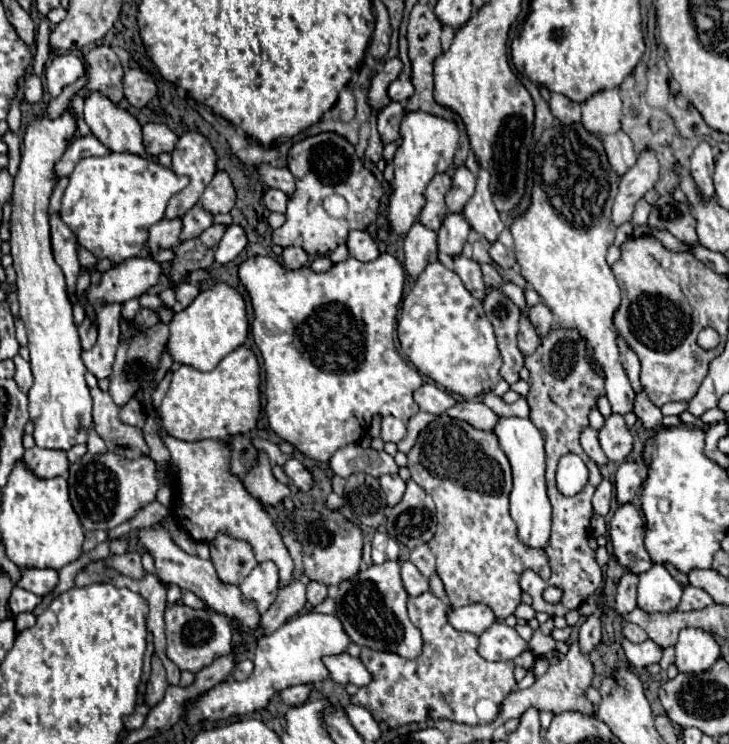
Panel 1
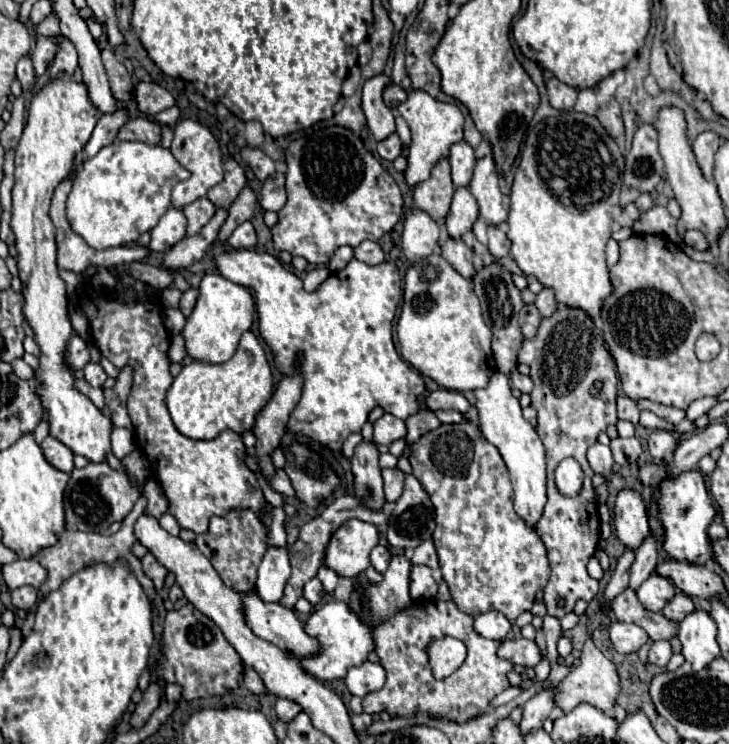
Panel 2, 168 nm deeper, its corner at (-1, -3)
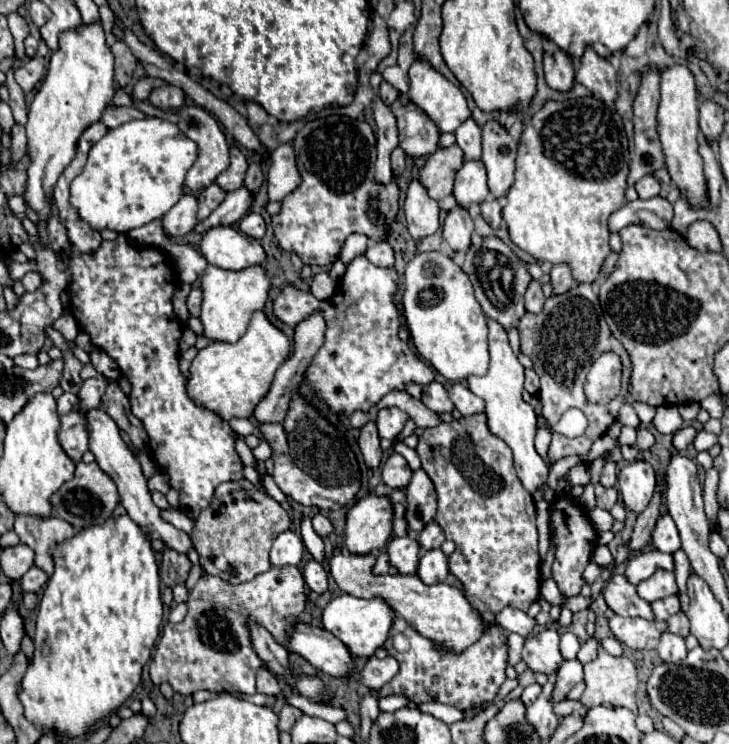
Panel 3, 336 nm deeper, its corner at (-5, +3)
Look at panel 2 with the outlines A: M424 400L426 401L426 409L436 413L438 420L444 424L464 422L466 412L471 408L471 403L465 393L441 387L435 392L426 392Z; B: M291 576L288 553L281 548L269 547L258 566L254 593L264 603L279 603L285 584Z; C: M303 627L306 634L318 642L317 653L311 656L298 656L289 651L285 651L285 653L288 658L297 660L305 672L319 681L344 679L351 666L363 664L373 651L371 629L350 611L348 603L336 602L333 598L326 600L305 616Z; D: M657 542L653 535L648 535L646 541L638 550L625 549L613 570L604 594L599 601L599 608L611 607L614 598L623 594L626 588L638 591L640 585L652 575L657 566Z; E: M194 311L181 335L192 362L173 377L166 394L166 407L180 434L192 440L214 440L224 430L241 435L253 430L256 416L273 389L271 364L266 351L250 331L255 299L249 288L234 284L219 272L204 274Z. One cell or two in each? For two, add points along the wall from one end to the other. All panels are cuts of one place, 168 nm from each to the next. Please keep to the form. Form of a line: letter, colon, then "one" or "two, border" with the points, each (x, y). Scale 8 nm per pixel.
A: two, border (434, 412), (442, 408), (452, 408), (457, 409), (464, 415)
B: one
C: one
D: two, border (635, 551), (633, 562), (629, 567), (628, 587)
E: two, border (249, 331), (246, 331), (240, 337), (235, 351), (225, 361), (221, 363), (194, 361)

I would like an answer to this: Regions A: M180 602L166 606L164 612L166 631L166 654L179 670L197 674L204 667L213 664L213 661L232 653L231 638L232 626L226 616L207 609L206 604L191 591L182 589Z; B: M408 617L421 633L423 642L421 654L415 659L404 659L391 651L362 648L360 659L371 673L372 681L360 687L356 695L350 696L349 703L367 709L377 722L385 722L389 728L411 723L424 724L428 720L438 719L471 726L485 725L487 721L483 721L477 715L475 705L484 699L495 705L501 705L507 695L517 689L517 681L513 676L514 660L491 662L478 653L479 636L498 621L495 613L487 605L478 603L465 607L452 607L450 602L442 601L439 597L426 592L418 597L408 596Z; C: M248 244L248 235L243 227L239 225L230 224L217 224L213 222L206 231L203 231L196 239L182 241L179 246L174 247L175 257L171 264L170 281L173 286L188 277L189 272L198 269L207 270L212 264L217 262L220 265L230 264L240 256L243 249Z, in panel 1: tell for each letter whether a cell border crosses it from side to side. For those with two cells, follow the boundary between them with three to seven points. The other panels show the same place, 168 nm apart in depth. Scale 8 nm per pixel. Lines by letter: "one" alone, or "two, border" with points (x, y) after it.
A: two, border (180, 602), (195, 608), (206, 609)
B: two, border (452, 607), (447, 614), (448, 621), (458, 630), (468, 631), (478, 636)
C: two, border (228, 226), (224, 230), (215, 249), (215, 260)

